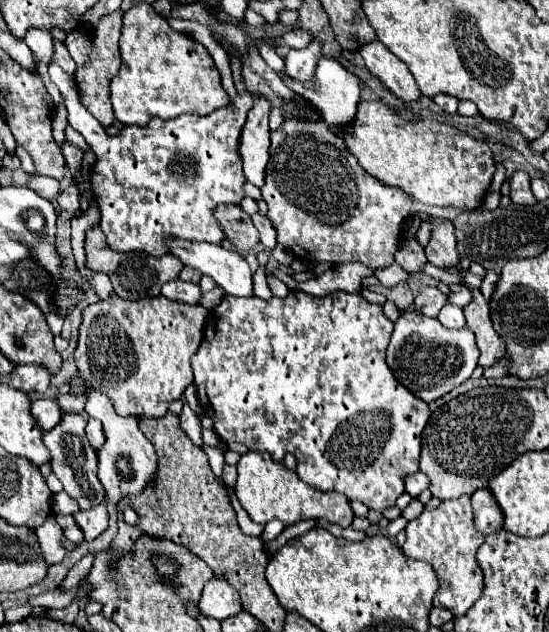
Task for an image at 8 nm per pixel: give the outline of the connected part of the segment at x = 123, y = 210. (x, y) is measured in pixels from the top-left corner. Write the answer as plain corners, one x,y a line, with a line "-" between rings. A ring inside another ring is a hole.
57,64
49,66
49,76
59,88
63,104
67,108
69,124
79,132
93,148
97,162
91,170
91,190
101,212
101,230
107,238
107,246
115,252
141,250
153,258
169,254
169,238
183,238
193,242
221,244
225,232
215,220
213,212
219,204
241,204
245,198
245,176
239,156
241,128
247,120
247,112
253,106
249,94
237,96
227,108
219,108
211,114
183,114
175,120
151,120
147,128
125,126
115,136
107,136
105,128
89,114
77,100
75,80

